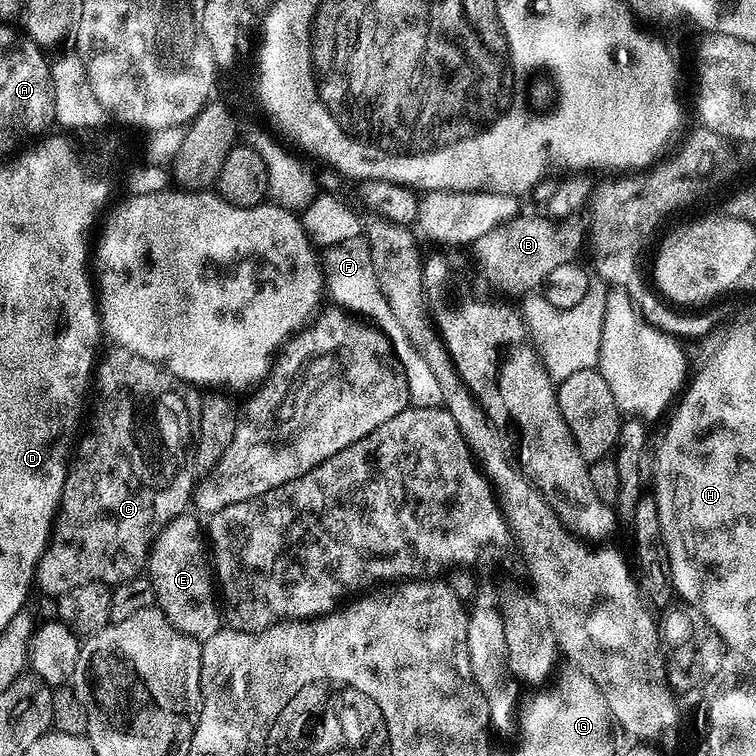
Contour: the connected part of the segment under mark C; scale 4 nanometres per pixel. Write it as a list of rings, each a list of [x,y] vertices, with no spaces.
[[[119,346],[109,349],[105,356],[103,353],[99,357],[94,368],[94,395],[90,404],[96,409],[92,412],[92,429],[79,437],[80,445],[79,440],[75,445],[60,508],[52,524],[52,537],[36,567],[35,587],[51,598],[74,590],[74,586],[86,586],[86,582],[115,586],[141,575],[160,532],[171,520],[189,511],[198,483],[193,459],[194,408],[184,397],[190,392],[189,385],[160,365],[142,358],[142,354],[134,354],[134,350]]]

